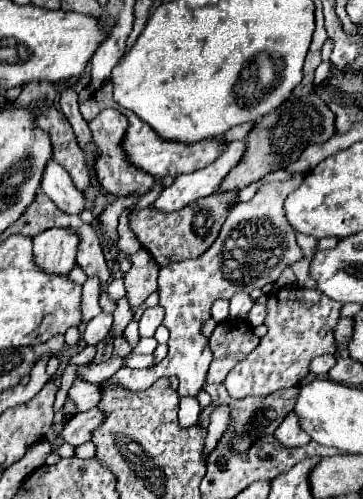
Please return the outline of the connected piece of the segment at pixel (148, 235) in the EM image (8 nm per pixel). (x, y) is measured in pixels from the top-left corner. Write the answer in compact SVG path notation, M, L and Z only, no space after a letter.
M214 192L206 198L196 200L194 204L182 208L180 212L158 212L154 206L144 208L138 214L130 214L130 228L136 234L136 238L140 240L140 244L152 254L152 258L156 260L156 264L162 268L170 262L182 262L188 258L198 258L200 254L204 254L212 242L216 240L226 216L228 216L228 208L226 202L230 202L236 196L236 192Z

